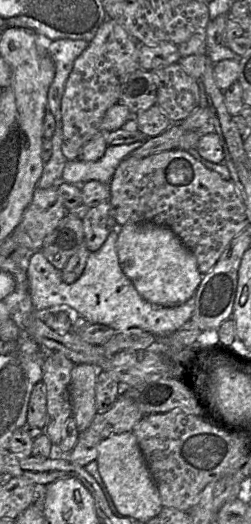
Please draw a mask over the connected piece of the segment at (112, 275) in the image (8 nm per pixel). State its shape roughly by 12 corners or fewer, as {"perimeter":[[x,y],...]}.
{"perimeter":[[118,228],[63,282],[39,251],[26,260],[34,310],[66,304],[88,323],[165,338],[188,322],[143,299],[123,273]]}

